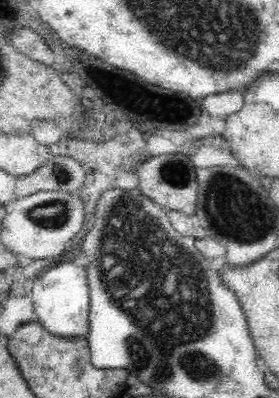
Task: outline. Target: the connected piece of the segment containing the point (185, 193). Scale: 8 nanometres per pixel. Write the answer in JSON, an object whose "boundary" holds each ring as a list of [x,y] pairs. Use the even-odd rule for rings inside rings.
{"boundary":[[[164,154],[150,156],[136,166],[136,177],[139,178],[140,192],[153,200],[166,212],[177,211],[192,217],[197,208],[198,181],[196,168],[186,155]]]}

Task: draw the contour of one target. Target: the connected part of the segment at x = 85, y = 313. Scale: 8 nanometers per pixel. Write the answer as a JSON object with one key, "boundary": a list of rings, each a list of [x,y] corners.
{"boundary":[[[82,262],[60,264],[35,275],[29,283],[29,295],[38,321],[58,338],[86,337],[89,329],[89,284]]]}

